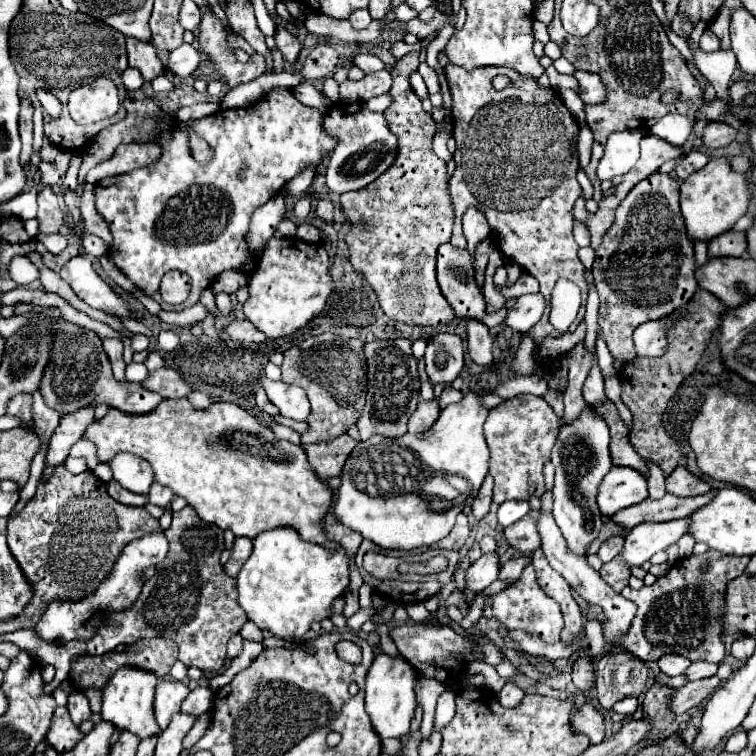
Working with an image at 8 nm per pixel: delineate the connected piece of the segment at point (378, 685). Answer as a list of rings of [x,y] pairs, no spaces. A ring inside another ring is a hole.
[[[387,653],[375,655],[365,687],[365,709],[373,721],[373,727],[381,739],[401,737],[409,731],[417,699],[415,699],[415,669],[401,657],[391,657]]]

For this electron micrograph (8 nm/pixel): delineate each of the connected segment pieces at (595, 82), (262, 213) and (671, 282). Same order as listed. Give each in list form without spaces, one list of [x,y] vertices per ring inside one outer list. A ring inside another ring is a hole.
[[[575,71],[573,77],[579,83],[579,97],[583,99],[585,105],[593,105],[593,103],[603,103],[605,101],[605,85],[603,85],[599,75]]]
[[[277,195],[269,203],[261,205],[261,209],[255,209],[255,213],[251,215],[251,223],[249,223],[245,241],[249,247],[259,249],[257,257],[261,255],[265,243],[273,237],[273,231],[283,219],[283,213],[285,213],[285,201],[283,201],[283,195]]]
[[[651,173],[651,177],[639,181],[631,193],[621,201],[615,223],[603,235],[599,249],[595,251],[593,277],[599,291],[599,335],[605,339],[611,355],[619,361],[631,361],[637,353],[631,343],[633,331],[647,321],[661,319],[663,315],[673,313],[677,307],[685,305],[697,291],[695,273],[695,251],[693,241],[687,235],[687,227],[679,209],[679,181],[669,173]]]

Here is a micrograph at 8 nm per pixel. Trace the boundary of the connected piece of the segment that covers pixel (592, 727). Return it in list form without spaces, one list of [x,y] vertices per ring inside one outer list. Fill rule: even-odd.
[[[583,703],[571,717],[571,725],[577,733],[583,733],[589,737],[591,743],[601,743],[605,737],[605,727],[603,727],[603,717],[601,713],[589,705]]]

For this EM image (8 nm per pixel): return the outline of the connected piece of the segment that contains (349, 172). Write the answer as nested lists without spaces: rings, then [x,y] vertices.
[[[337,103],[325,115],[325,129],[341,139],[341,143],[329,153],[329,165],[325,173],[327,187],[333,193],[363,189],[395,161],[397,137],[389,131],[383,113],[371,113],[359,103]]]

